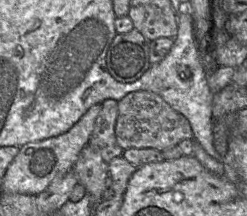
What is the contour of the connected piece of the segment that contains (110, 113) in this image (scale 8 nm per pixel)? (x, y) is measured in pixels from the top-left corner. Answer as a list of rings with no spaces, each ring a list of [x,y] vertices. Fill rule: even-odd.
[[[106,99],[101,103],[101,110],[95,120],[95,125],[88,144],[96,150],[102,159],[109,163],[113,158],[121,156],[123,149],[115,136],[115,124],[118,115],[118,101]]]

